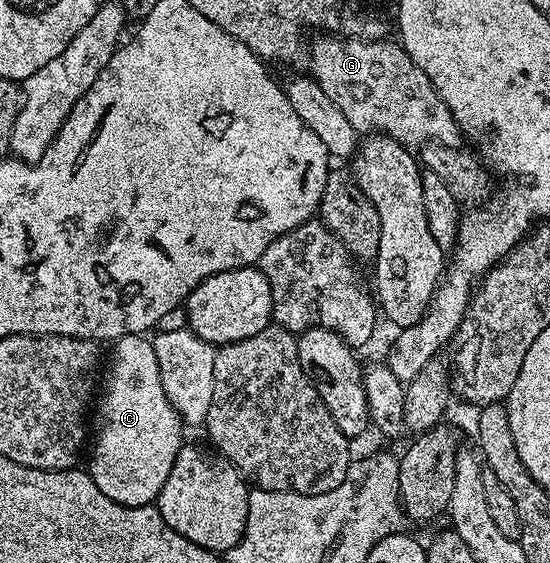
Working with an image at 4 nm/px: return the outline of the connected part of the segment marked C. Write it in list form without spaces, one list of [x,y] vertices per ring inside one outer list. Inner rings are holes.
[[[144,334],[140,335],[124,335],[121,339],[116,340],[112,344],[113,356],[109,359],[109,376],[105,379],[105,396],[100,399],[95,407],[95,415],[97,411],[97,436],[92,436],[91,447],[93,443],[93,456],[89,459],[89,468],[87,474],[95,486],[97,491],[103,493],[106,499],[115,501],[121,507],[148,507],[156,504],[160,491],[163,485],[167,482],[167,477],[171,474],[172,465],[175,463],[175,457],[178,456],[183,444],[183,437],[181,437],[181,427],[183,428],[183,420],[177,411],[171,405],[171,401],[167,401],[167,397],[163,393],[163,381],[159,377],[159,361],[155,361],[155,349],[152,342],[146,338]]]

